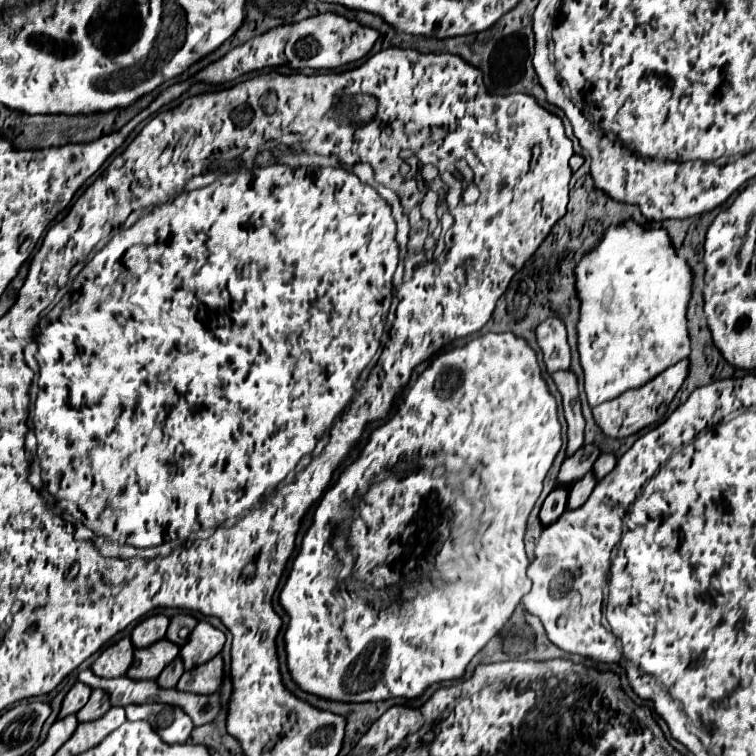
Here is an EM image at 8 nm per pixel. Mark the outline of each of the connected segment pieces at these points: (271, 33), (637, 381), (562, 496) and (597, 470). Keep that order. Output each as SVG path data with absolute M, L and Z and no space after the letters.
M321 13L321 15L307 17L297 23L277 25L277 27L245 41L243 45L237 45L225 57L221 57L219 61L213 61L205 69L201 69L201 73L197 73L195 77L199 77L199 81L225 83L225 81L233 81L233 79L249 73L249 71L255 71L255 69L277 67L277 65L287 65L287 63L293 69L303 69L303 67L337 69L341 65L347 65L347 63L353 63L353 61L365 57L371 51L377 37L379 37L379 31L375 31L371 27L363 27L357 21L345 19L337 13Z
M633 219L611 225L605 229L599 245L581 257L573 273L577 299L581 301L577 345L591 407L615 399L627 389L645 385L667 367L689 357L691 337L687 329L687 309L693 295L693 269L677 255L667 229L645 229Z
M557 487L549 493L549 497L545 499L543 507L541 507L541 513L539 513L539 519L541 523L547 527L551 525L553 521L557 521L561 517L561 513L565 511L565 503L567 503L567 493L569 489L567 487Z
M609 453L599 455L599 459L597 459L595 465L593 465L593 475L595 475L595 479L601 481L605 475L609 475L609 473L615 469L615 465L617 465L615 455L609 455Z

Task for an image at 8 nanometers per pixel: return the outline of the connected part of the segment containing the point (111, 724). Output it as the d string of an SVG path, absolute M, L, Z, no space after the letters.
M111 707L105 717L79 723L79 729L73 733L73 737L65 743L71 755L79 755L87 751L89 747L95 747L99 741L103 741L111 731L115 731L119 725L123 725L125 719L125 709L123 707Z

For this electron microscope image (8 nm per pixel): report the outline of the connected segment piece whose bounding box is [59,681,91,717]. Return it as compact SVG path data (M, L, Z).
M77 681L71 687L71 691L65 695L63 705L61 705L61 711L59 711L59 717L67 717L67 715L77 713L87 703L89 695L91 695L91 687L85 685L85 683L81 683L81 681Z

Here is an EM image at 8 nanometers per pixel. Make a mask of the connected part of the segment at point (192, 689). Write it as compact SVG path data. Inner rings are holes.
M217 655L209 663L199 665L197 669L185 671L175 689L189 691L189 693L201 693L201 695L215 693L223 683L223 675L225 675L223 657Z

